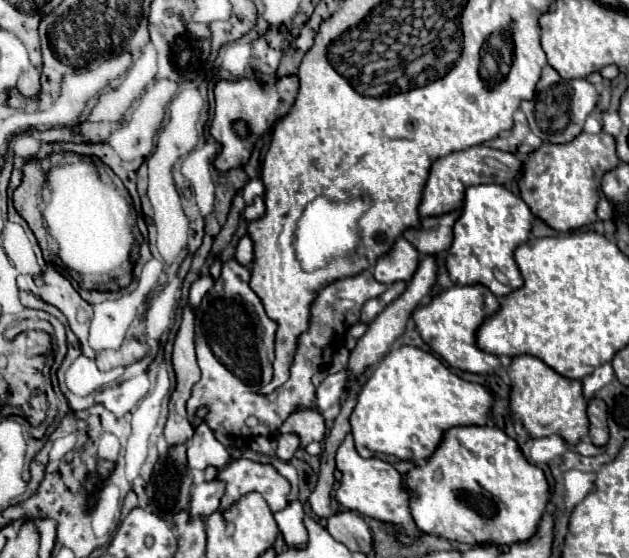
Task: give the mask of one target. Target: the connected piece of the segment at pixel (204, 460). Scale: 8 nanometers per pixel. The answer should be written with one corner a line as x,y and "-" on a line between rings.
202,422
194,436
188,440
188,466
204,470
208,466
224,466
230,454
224,444
220,444
206,422

